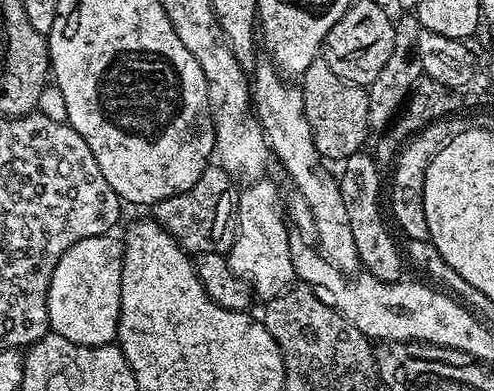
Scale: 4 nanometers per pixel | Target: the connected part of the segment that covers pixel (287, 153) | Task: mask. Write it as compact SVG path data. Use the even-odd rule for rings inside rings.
M272 63L260 64L256 65L255 71L252 73L252 75L254 74L253 80L251 76L251 103L253 111L257 114L257 121L261 124L261 129L265 131L265 137L269 140L272 155L276 159L277 156L281 159L281 164L285 167L290 182L297 187L298 194L305 199L305 204L309 207L310 214L313 215L313 228L317 231L317 240L315 239L317 251L327 262L331 262L331 266L335 266L341 272L346 274L356 273L361 268L361 260L355 250L355 237L351 235L351 221L347 219L347 206L343 203L341 185L338 177L334 173L332 176L324 168L326 165L323 163L323 157L317 153L311 134L311 126L307 122L307 114L303 110L301 89L296 83L290 82L282 76Z

